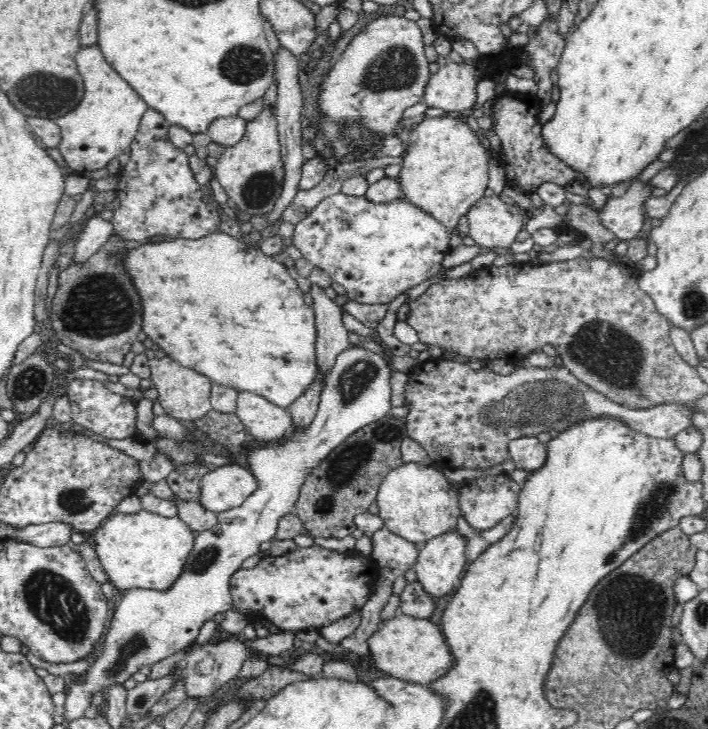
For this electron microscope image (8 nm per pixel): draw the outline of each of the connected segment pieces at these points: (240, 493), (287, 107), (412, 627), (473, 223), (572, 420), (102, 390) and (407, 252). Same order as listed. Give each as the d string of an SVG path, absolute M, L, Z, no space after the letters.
M237 464L213 466L200 478L198 504L218 514L242 504L254 487L254 477L244 467Z
M279 47L274 56L275 72L277 86L277 102L274 107L273 117L276 119L276 132L278 133L279 155L281 160L281 169L283 170L282 188L279 197L274 201L274 206L267 212L270 217L267 228L272 228L282 215L282 212L292 204L294 197L298 194L298 182L300 182L301 168L304 164L302 155L302 142L300 118L303 108L302 87L300 87L300 69L301 64L296 55Z
M397 613L394 618L386 619L367 642L366 666L372 666L374 670L384 672L388 677L410 684L428 684L438 678L453 659L437 624L429 619L412 618L405 614Z
M498 196L477 198L465 212L468 220L468 237L480 248L510 251L511 245L523 229L519 207L504 203Z
M433 357L418 362L404 381L403 404L408 408L404 418L406 436L419 444L438 468L488 470L509 460L509 441L515 438L542 436L542 432L566 432L582 420L618 420L631 431L655 439L668 439L686 429L689 410L676 405L656 405L647 409L629 409L599 395L593 388L572 377L559 363L553 368L523 366L510 374L496 374L486 368L470 368L469 365Z
M79 379L67 386L66 400L69 402L71 420L79 426L106 438L130 438L138 435L136 429L136 402L109 390L98 380Z
M342 193L331 194L323 198L312 210L294 225L294 236L292 237L292 245L295 246L300 252L302 252L302 258L306 259L310 264L313 264L316 269L326 273L330 276L332 282L340 284L344 291L346 291L347 297L355 301L358 304L367 305L389 305L400 294L404 294L408 288L416 286L418 283L425 282L429 278L436 276L443 268L443 260L446 253L451 250L450 247L450 234L448 234L448 228L442 227L442 225L431 216L428 216L425 212L418 210L418 208L412 206L406 200L394 199L392 202L386 204L372 204L363 196L346 196Z

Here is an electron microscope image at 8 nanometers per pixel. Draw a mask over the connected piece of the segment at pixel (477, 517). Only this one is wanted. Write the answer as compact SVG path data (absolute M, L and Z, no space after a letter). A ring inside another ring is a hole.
M484 474L472 480L464 480L456 495L462 518L477 531L492 528L508 513L517 513L518 493L522 483L515 482L511 476L502 474Z

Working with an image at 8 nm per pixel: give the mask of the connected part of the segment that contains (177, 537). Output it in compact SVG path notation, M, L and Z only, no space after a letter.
M142 510L138 514L114 512L106 521L88 534L93 543L99 566L107 576L107 581L117 592L117 597L134 588L166 592L182 574L185 560L192 548L194 531L177 516L164 517Z

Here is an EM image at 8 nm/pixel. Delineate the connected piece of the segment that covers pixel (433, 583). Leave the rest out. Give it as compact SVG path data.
M454 530L418 546L417 557L411 569L414 570L417 583L421 584L421 589L429 598L437 600L457 587L466 564L470 562L466 558L466 544L468 541L463 540Z

